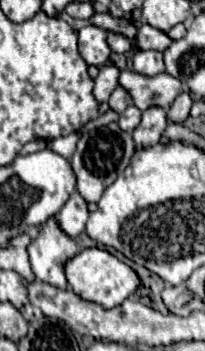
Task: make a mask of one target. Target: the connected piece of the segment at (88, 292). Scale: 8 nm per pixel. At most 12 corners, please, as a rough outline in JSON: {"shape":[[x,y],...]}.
{"shape":[[108,250],[68,260],[68,286],[102,308],[120,306],[140,286]]}

